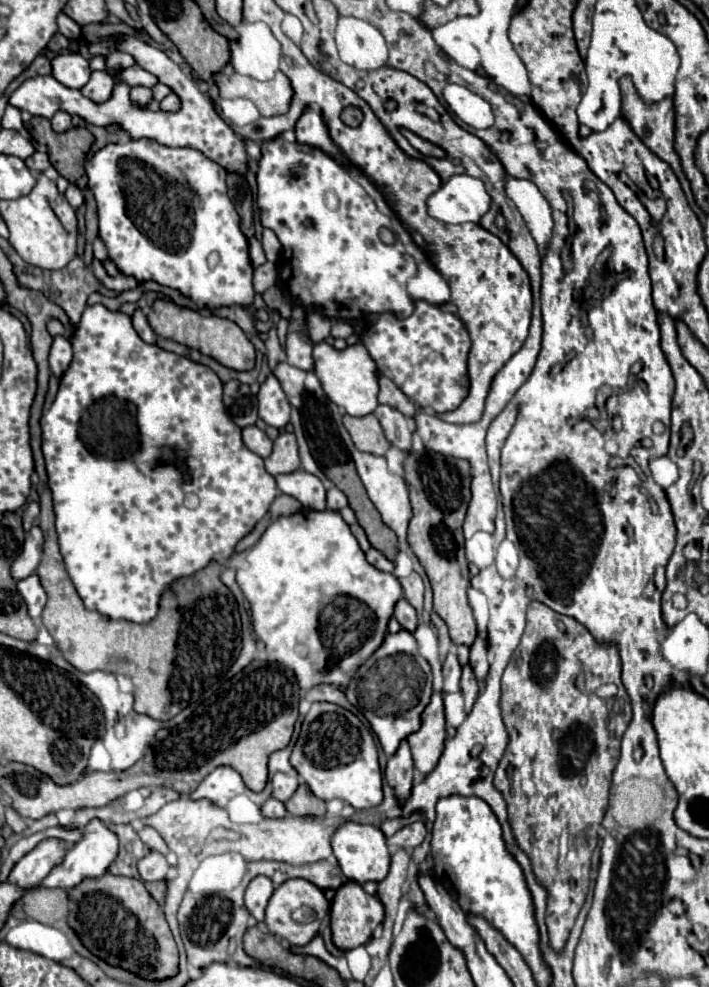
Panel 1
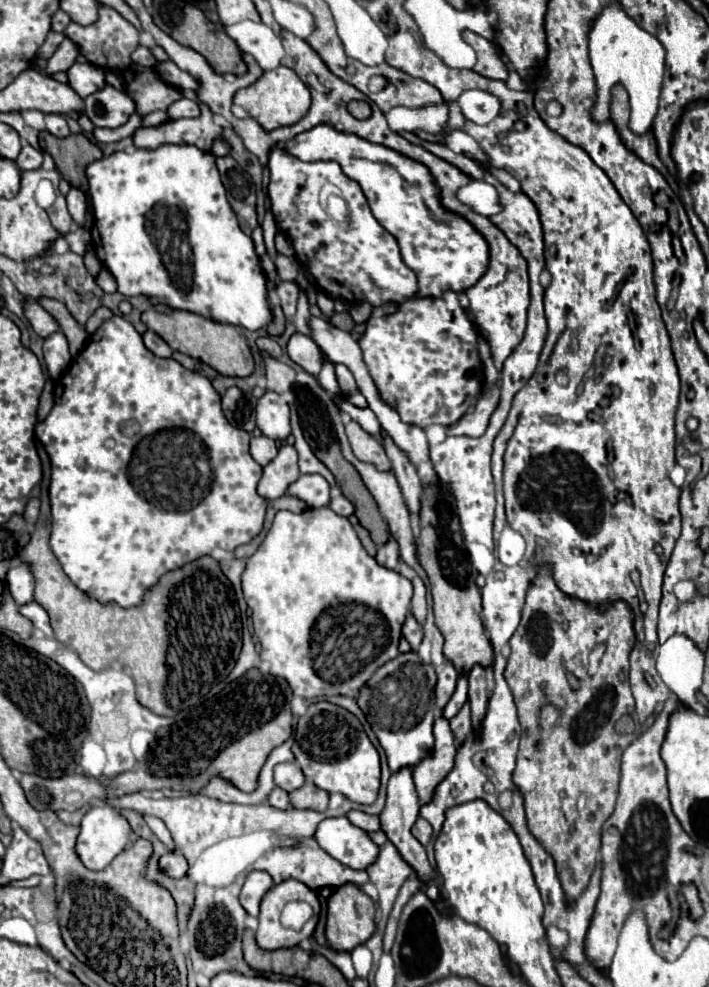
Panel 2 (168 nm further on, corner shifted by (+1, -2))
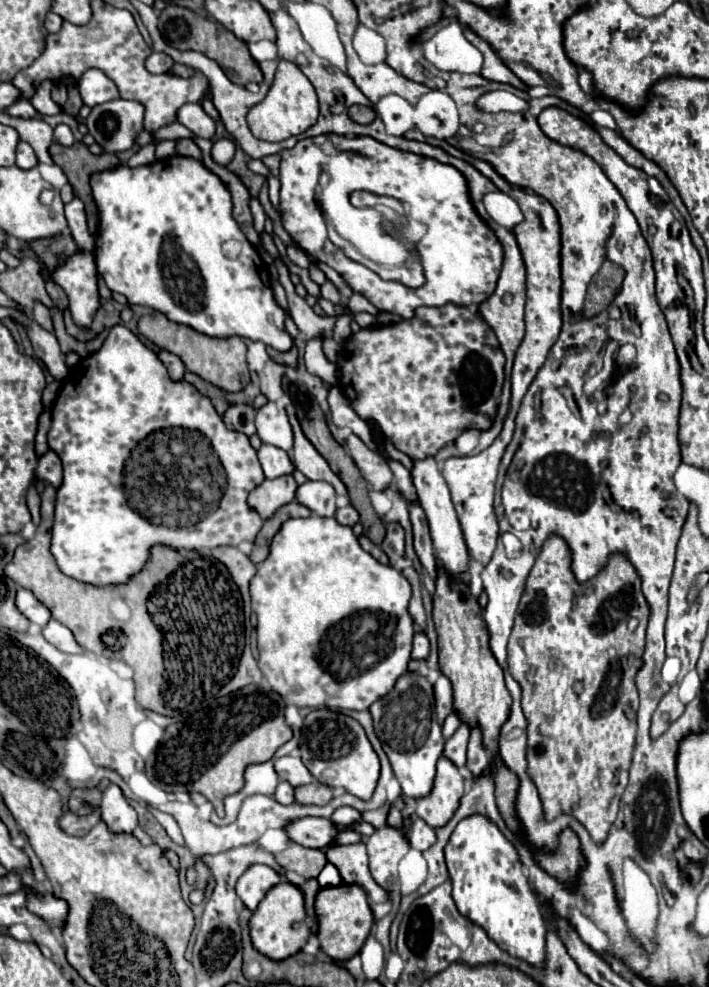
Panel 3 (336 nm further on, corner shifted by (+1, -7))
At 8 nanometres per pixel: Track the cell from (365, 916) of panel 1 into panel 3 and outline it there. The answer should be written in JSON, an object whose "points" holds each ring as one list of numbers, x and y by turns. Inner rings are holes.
{"points":[[342,884,336,888,322,888,316,896,316,914,318,914,318,940,322,944,322,950,336,962,350,960,354,954,358,954,374,924,368,896,360,886]]}

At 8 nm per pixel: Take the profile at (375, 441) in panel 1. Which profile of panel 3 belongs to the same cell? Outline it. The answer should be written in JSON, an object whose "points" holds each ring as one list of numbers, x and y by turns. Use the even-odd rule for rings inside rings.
{"points":[[356,434,348,436,346,446,348,446,348,454,356,462,362,476,370,482,372,490,380,492,380,490,384,490,384,488,388,488,392,484,394,474,388,468,386,460,380,454,376,454,374,450,370,450]]}

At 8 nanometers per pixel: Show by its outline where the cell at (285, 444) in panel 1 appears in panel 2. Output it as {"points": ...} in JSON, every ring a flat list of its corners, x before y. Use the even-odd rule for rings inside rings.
{"points":[[282,445,276,459,264,467,264,475,258,483,258,493,266,501,274,501,286,495,288,485,300,477,298,455,292,445]]}

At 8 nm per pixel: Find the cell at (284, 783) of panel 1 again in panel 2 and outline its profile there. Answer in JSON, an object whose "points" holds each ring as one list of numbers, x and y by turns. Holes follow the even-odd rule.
{"points":[[294,761,278,763,274,767,274,781,276,781,276,785,280,785,284,791,290,793,290,791,304,785,304,773]]}

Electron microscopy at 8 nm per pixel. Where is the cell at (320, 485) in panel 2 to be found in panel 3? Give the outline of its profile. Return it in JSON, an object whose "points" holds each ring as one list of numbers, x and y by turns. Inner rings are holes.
{"points":[[306,480,302,486,298,486,296,500,318,516,334,516,336,512,336,492,328,482]]}

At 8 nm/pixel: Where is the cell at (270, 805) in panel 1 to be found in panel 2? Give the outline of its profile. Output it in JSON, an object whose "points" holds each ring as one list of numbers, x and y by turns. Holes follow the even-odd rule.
{"points":[[276,787,270,795,268,795,268,803,276,809,288,809,290,807,290,799,288,799,288,793,280,787]]}

